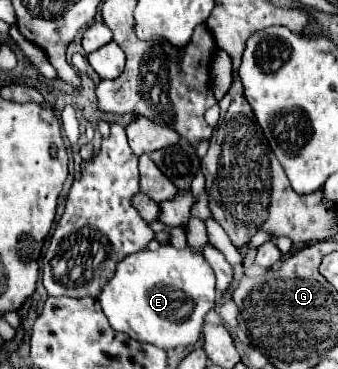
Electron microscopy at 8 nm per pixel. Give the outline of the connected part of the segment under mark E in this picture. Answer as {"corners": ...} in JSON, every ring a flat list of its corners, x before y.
{"corners":[[191,216,186,235,185,250,161,246,155,252,141,250,121,260,115,276,99,294,99,304,117,332,165,350,191,346,199,340,203,318,215,306,215,276,197,252,207,242,203,222]]}

